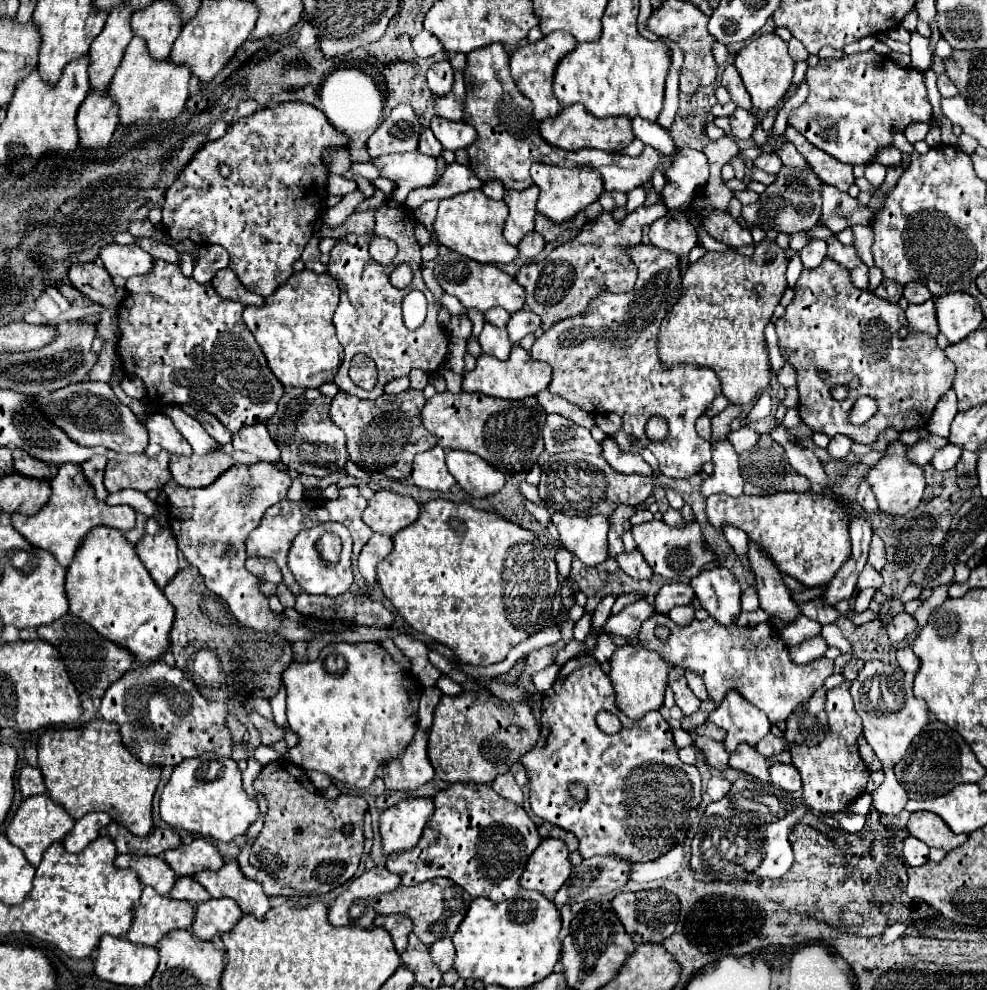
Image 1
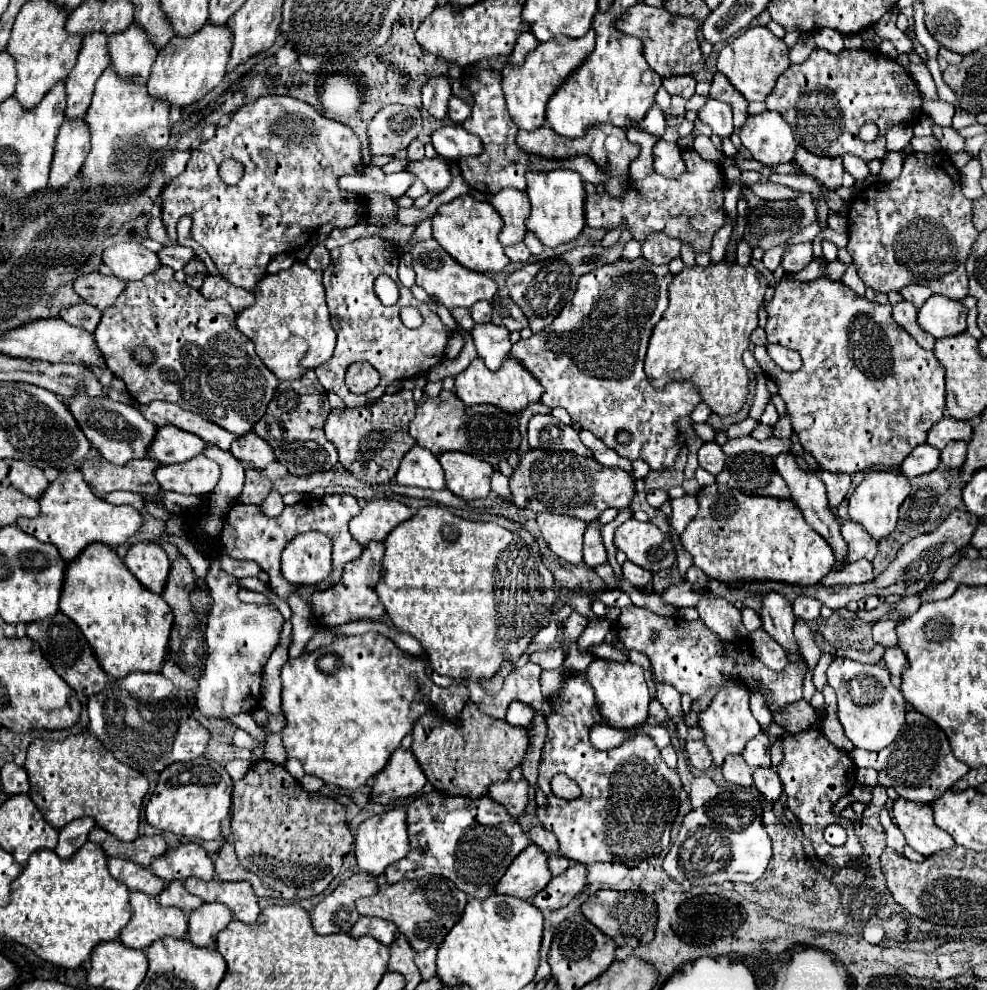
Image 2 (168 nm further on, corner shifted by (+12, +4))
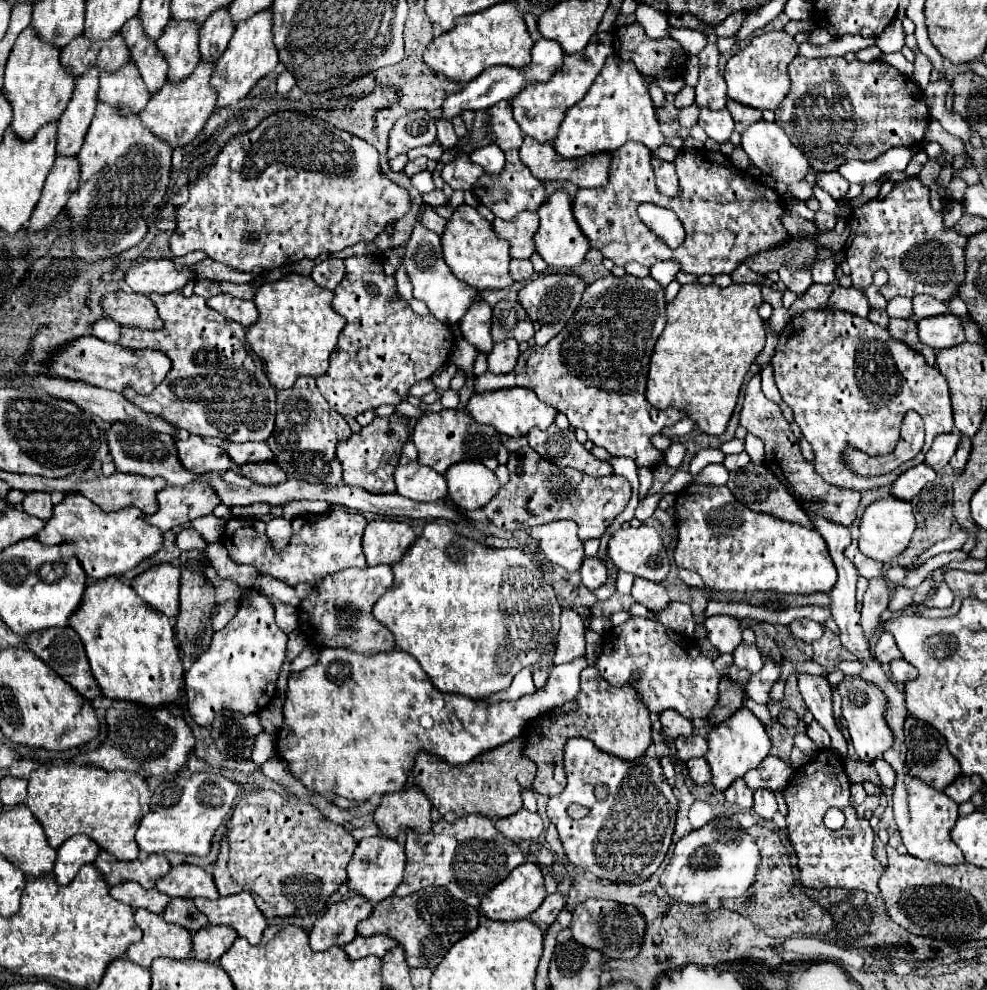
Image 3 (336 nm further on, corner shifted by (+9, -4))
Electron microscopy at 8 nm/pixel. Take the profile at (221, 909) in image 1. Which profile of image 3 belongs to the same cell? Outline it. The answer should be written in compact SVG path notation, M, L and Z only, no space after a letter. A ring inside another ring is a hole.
M207 925L193 933L193 957L199 961L215 963L237 939L235 929Z

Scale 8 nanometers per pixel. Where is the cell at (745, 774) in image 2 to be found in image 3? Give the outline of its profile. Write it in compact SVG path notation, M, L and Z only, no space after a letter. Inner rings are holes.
M737 779L727 791L725 791L725 799L733 805L739 805L741 809L751 809L753 807L753 791L741 781Z

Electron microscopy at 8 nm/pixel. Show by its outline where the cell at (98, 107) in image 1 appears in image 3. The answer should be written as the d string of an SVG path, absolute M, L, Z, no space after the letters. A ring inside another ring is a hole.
M55 159L55 165L45 181L43 195L29 219L27 231L37 233L43 231L53 219L63 211L69 195L77 189L79 183L79 161L75 159Z

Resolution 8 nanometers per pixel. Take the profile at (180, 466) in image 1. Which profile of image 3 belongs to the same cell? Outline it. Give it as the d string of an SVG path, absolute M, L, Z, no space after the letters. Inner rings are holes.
M189 483L187 487L171 487L171 485L167 485L165 489L159 491L157 503L159 503L159 509L157 509L155 515L147 517L147 523L155 525L159 531L165 533L165 531L169 531L173 527L183 527L183 525L191 523L197 517L211 515L213 509L219 505L219 497L205 483Z

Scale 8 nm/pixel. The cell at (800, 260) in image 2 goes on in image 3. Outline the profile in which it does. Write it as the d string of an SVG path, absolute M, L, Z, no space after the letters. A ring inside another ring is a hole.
M781 267L779 277L781 277L781 281L785 283L785 287L787 287L789 291L797 293L797 295L805 293L805 291L809 289L809 285L813 283L809 269L803 269L803 271L789 271L789 269Z

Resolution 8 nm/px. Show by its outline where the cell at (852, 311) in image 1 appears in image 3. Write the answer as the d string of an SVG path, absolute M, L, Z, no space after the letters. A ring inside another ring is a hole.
M831 309L807 311L807 315L801 315L799 319L791 319L791 323L783 329L771 365L775 371L775 383L781 393L781 399L791 407L795 423L799 425L803 437L813 447L815 471L835 487L867 491L867 489L891 485L903 471L923 463L925 453L929 451L937 435L953 431L953 411L951 411L947 381L943 379L943 375L935 367L927 365L925 359L919 359L919 355L915 355L911 347L903 347L903 343L895 343L887 329L881 329L869 319L843 313L843 311L831 311ZM907 411L917 411L925 421L925 445L915 459L899 465L893 473L873 477L873 479L863 479L855 475L849 467L845 467L841 459L845 445L855 445L857 449L869 455L891 453L899 441L901 421Z

